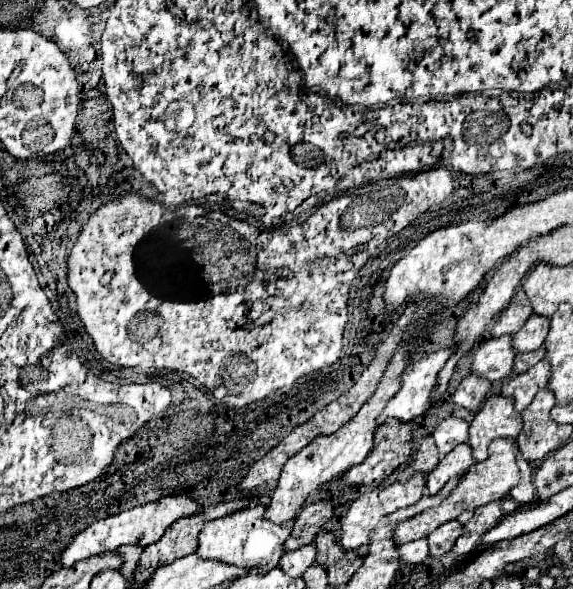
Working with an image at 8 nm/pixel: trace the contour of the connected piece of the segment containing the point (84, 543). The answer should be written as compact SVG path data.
M165 496L159 498L155 502L143 504L143 506L135 506L131 510L119 512L115 516L107 516L103 520L93 522L91 526L87 526L85 530L81 530L71 544L61 552L61 564L63 566L73 566L77 560L89 558L89 556L97 556L101 552L111 552L123 544L141 544L141 546L149 546L155 540L159 540L163 536L163 532L179 518L183 516L191 516L197 512L197 504L187 498L187 496Z

